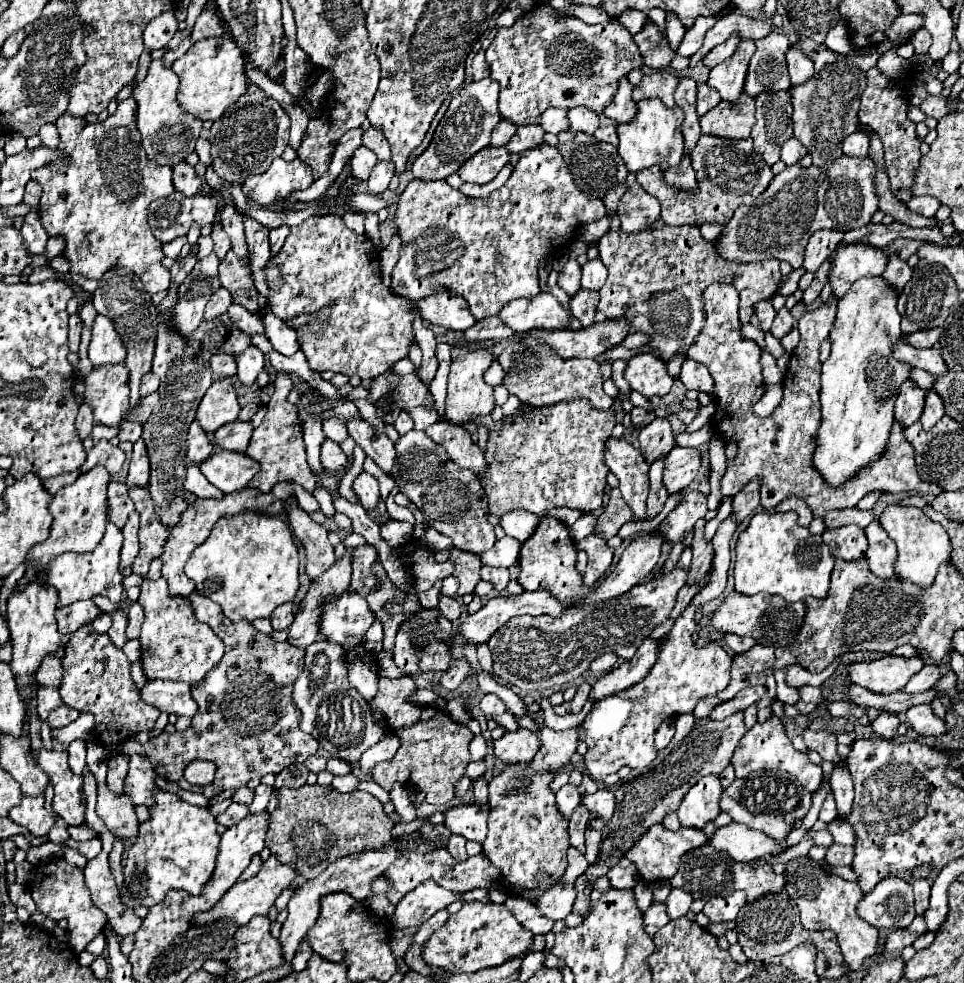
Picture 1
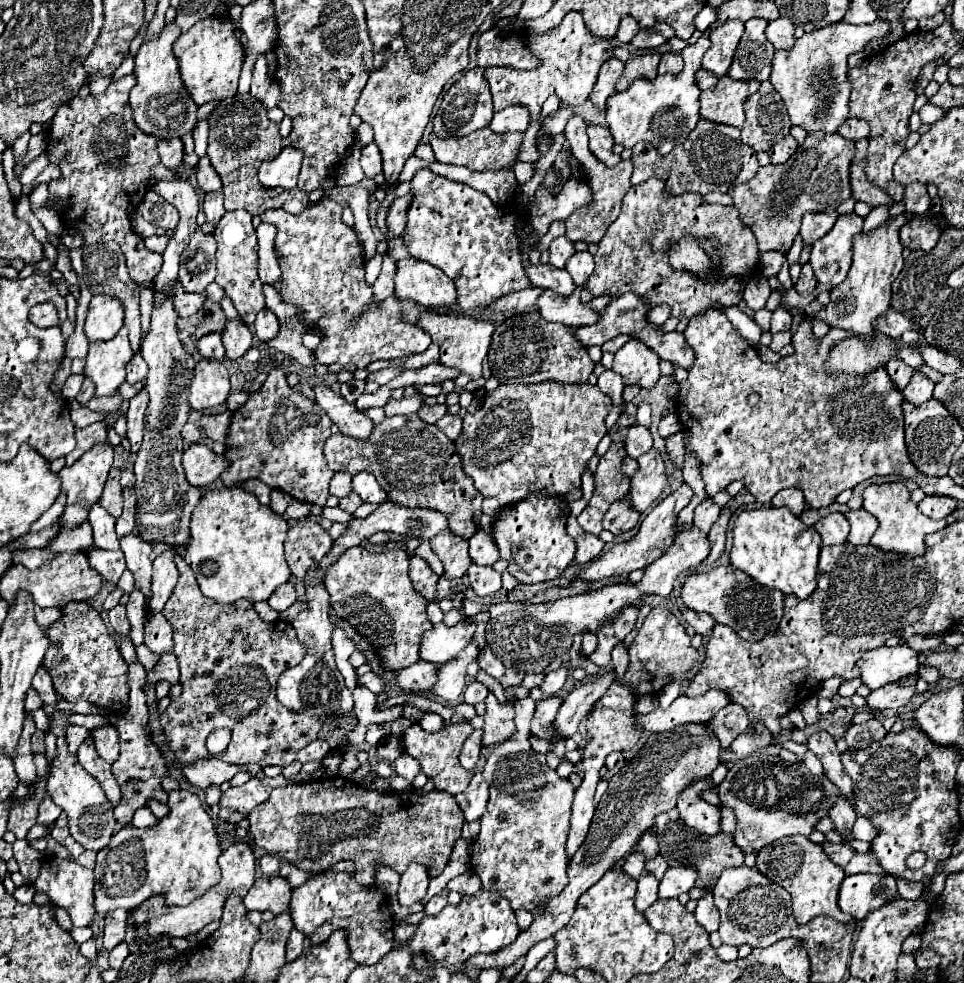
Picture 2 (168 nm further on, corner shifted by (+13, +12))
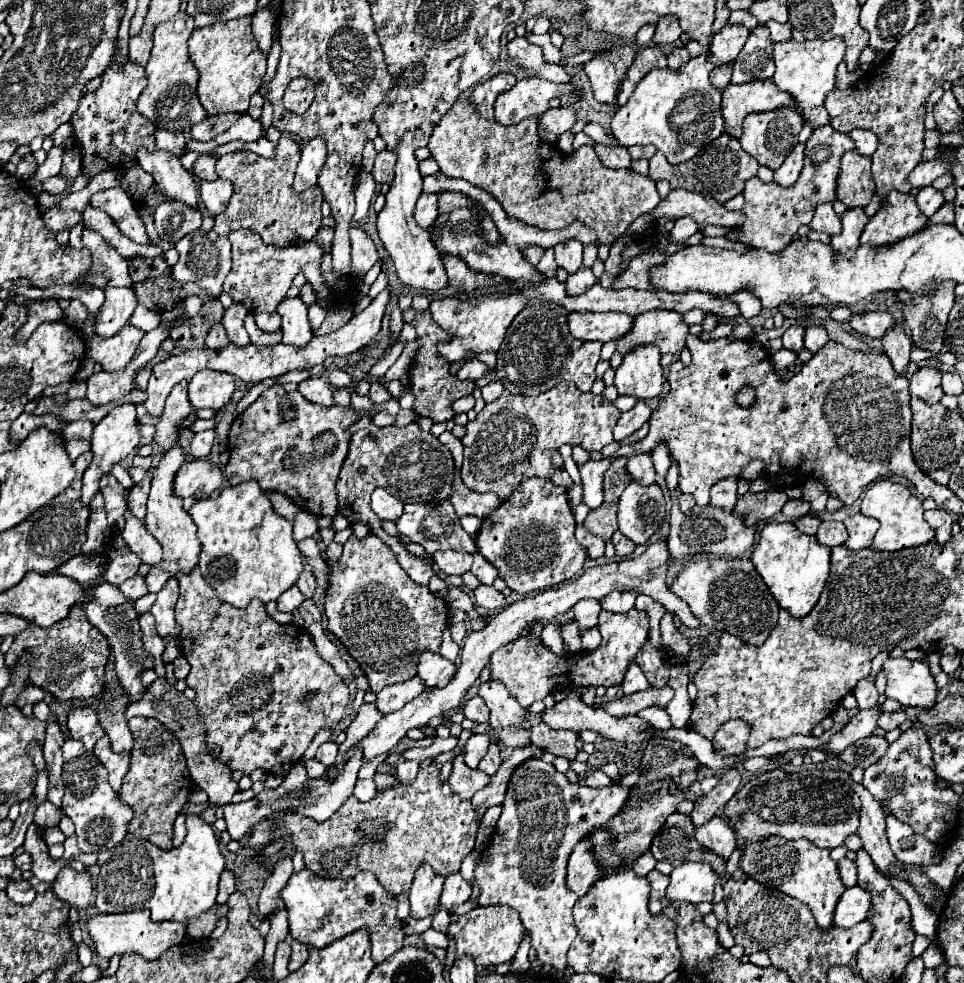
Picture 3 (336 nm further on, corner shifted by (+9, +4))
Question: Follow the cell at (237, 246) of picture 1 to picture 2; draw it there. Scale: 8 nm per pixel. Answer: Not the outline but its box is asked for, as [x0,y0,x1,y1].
[197,157,223,193]

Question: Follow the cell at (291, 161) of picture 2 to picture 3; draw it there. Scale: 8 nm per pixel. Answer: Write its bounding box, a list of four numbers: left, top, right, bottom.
[293,137,327,193]

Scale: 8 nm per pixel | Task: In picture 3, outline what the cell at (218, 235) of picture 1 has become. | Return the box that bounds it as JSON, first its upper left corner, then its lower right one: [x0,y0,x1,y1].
[201,179,233,215]

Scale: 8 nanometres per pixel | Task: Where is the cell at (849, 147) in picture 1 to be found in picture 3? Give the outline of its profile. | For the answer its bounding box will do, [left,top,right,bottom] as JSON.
[849,129,879,157]

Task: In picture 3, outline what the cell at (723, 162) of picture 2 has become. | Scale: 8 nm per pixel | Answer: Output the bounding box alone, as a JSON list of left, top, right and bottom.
[649,135,757,201]

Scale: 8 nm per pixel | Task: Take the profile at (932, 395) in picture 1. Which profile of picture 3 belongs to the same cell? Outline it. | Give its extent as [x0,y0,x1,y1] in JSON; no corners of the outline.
[909,367,943,403]

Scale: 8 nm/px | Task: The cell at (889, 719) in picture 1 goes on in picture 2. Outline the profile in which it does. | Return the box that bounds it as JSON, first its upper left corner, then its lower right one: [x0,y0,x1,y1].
[845,717,885,749]

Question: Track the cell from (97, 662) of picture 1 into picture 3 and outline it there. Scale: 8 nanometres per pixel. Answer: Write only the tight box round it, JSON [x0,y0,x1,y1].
[5,605,111,701]

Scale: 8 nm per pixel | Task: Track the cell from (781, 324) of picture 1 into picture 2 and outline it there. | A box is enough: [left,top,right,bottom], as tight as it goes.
[771,305,791,333]

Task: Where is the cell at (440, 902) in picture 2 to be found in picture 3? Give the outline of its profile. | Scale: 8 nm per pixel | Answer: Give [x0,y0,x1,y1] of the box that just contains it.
[441,873,471,909]

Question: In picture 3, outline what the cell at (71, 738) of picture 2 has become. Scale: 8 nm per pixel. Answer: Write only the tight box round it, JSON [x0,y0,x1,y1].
[67,705,105,751]

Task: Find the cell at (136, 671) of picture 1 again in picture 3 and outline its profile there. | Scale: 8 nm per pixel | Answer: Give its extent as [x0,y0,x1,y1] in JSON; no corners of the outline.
[119,717,193,849]

